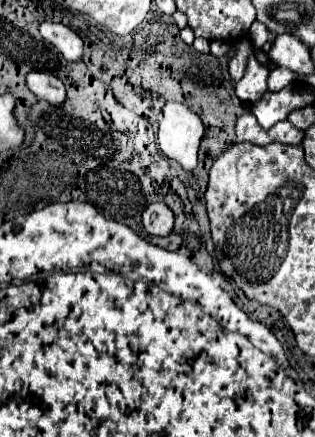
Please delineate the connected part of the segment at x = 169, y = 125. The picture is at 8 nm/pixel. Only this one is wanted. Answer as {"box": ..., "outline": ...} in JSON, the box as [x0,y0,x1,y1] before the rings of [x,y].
{"box":[158,102,204,170],"outline":[[[166,102],[162,106],[162,120],[158,128],[160,150],[178,160],[184,170],[194,170],[198,166],[198,146],[204,136],[202,120],[180,102]]]}

